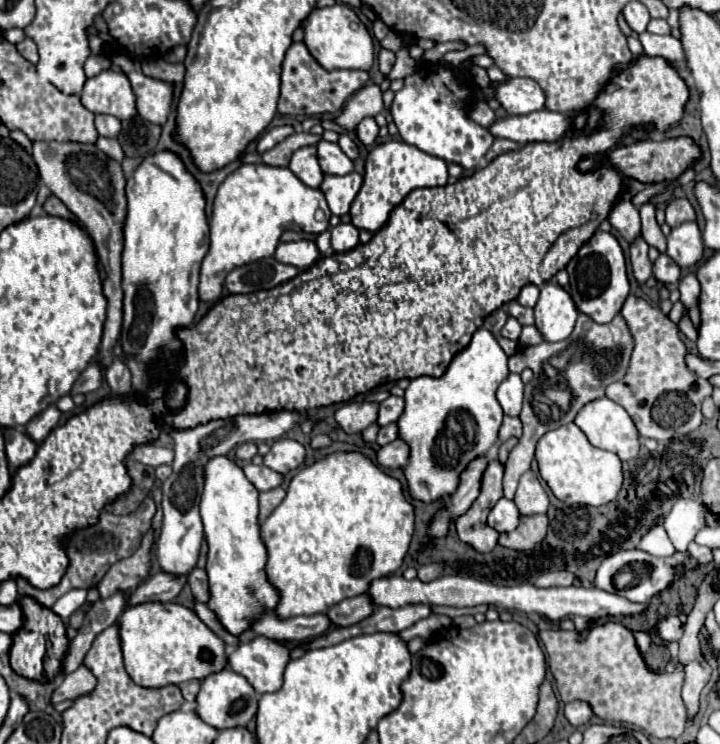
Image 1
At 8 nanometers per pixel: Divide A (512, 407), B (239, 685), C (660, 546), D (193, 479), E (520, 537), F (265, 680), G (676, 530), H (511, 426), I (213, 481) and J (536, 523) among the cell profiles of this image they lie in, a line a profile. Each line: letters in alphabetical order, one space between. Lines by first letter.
A
B
C
D
E J
F
G
H
I

